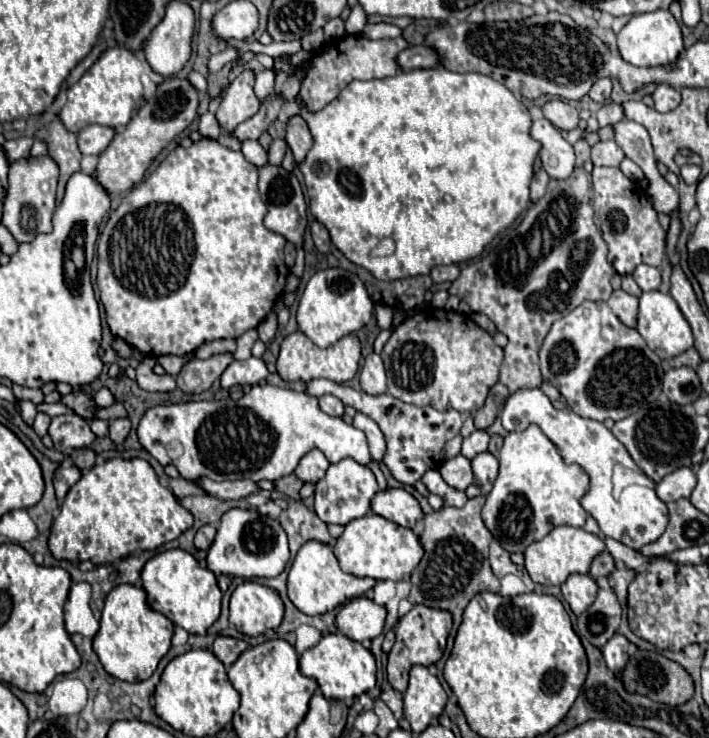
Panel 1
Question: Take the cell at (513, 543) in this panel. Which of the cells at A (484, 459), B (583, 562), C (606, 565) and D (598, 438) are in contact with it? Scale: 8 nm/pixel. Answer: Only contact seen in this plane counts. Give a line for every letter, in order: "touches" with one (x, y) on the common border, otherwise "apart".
A: touches (496, 476)
B: touches (550, 531)
C: apart
D: touches (562, 459)

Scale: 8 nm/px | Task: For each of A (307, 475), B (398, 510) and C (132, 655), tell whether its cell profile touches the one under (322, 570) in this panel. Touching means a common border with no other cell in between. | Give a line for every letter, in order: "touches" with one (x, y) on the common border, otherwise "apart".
A: apart
B: apart
C: apart

